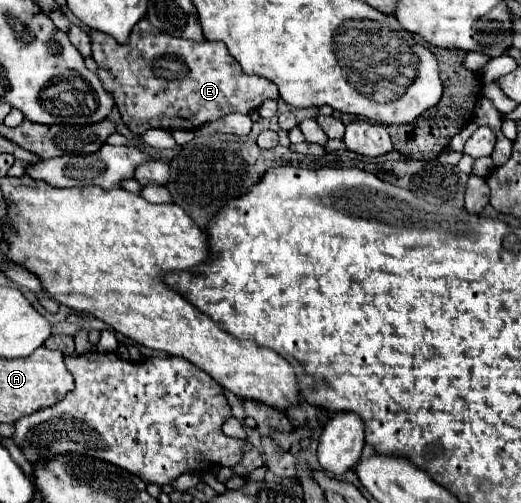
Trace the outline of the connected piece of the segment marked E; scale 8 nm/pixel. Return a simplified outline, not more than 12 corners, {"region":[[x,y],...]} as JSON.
{"region":[[91,31],[135,135],[199,129],[279,99],[221,41]]}

